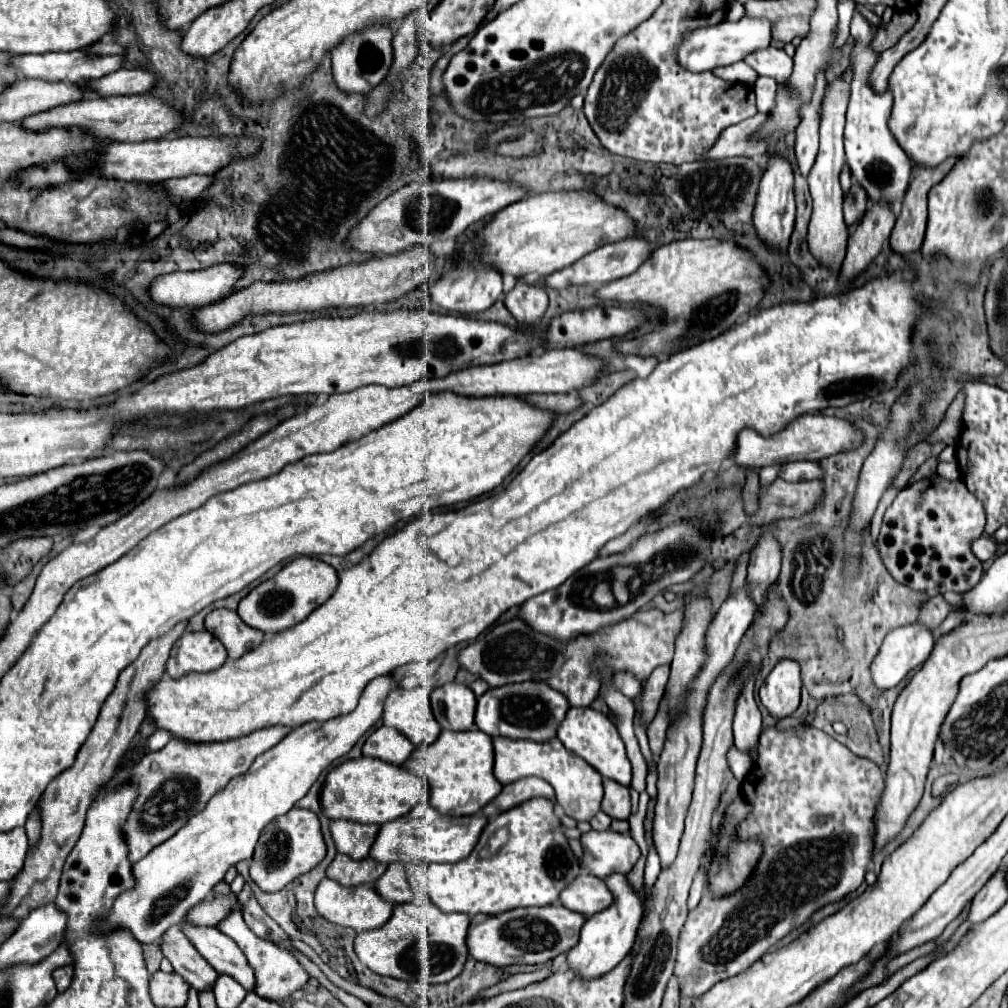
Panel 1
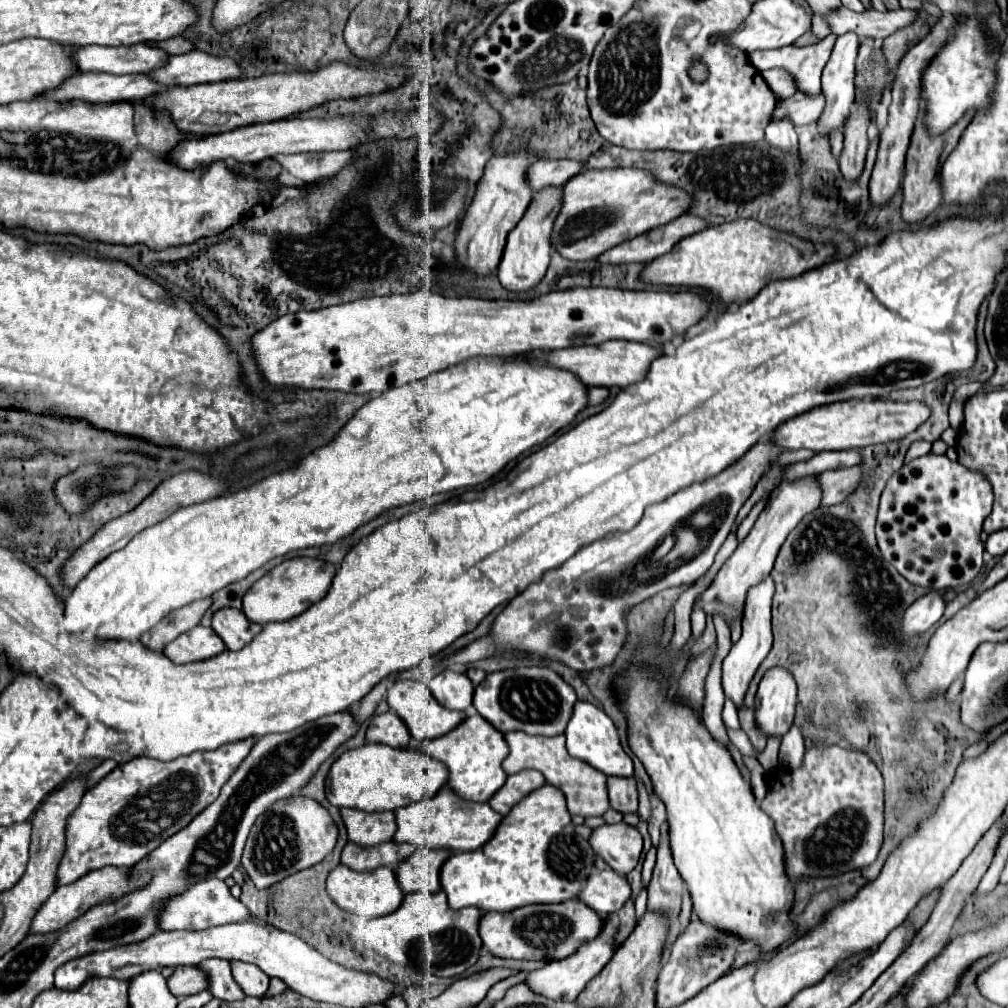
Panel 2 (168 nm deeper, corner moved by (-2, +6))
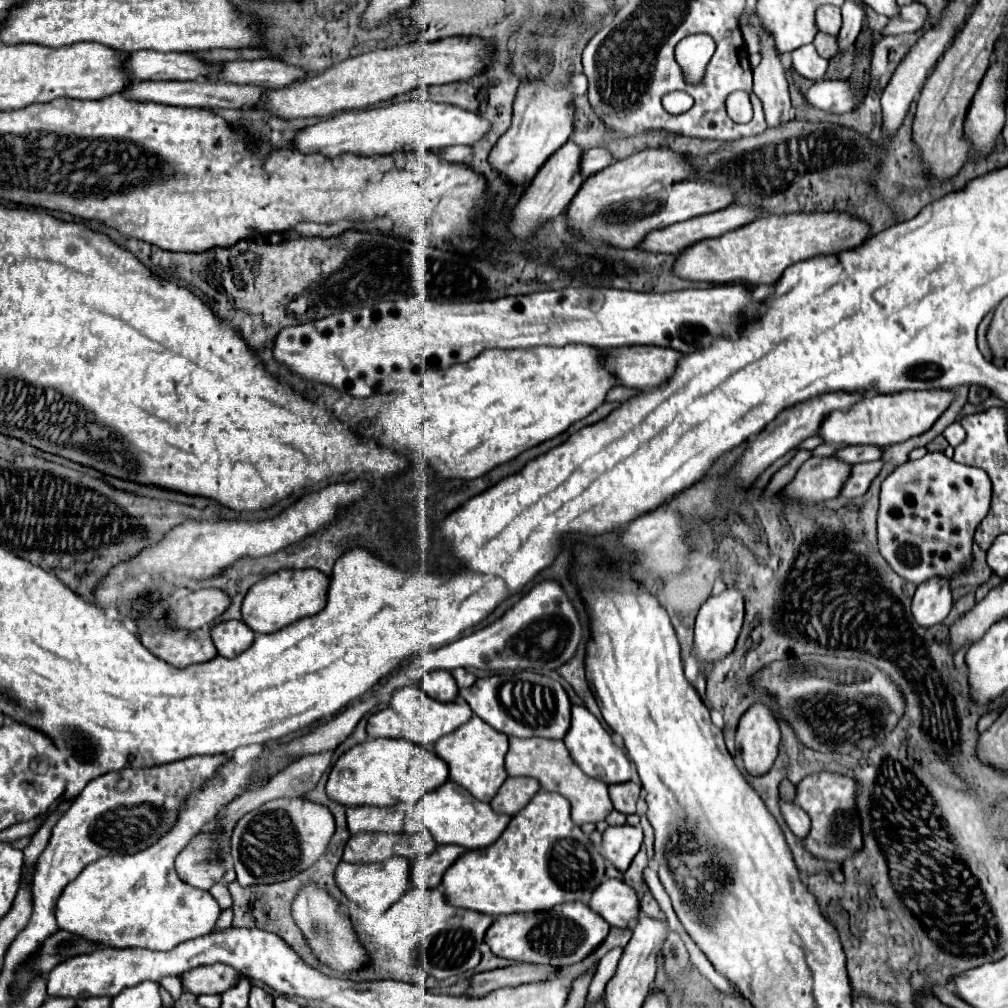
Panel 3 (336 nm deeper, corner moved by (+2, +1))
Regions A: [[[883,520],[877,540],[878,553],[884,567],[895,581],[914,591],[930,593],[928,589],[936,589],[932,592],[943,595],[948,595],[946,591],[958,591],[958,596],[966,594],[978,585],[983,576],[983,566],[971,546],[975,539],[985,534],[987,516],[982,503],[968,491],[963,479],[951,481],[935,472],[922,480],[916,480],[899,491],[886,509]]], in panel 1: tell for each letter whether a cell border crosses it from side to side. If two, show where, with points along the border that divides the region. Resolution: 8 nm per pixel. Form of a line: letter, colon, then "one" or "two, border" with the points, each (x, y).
A: one

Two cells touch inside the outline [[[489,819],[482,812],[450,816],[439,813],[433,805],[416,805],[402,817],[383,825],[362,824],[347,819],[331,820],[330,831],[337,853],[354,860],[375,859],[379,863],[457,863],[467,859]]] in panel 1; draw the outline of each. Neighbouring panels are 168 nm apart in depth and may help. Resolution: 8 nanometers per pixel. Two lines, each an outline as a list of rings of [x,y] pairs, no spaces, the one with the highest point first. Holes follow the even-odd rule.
[[[416,805],[402,817],[381,825],[369,857],[379,863],[457,863],[467,859],[489,819],[482,812],[450,816],[439,813],[433,805]]]
[[[338,819],[331,820],[329,829],[337,853],[350,856],[354,860],[361,860],[369,857],[381,825],[362,824],[347,819]]]

